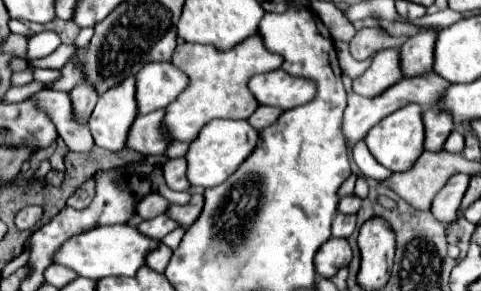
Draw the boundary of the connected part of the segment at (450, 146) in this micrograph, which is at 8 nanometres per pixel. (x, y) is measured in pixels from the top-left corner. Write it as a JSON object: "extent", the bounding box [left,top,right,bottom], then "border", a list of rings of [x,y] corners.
{"extent":[444,129,464,153],"border":[[[454,129],[452,135],[444,143],[444,149],[448,153],[462,153],[462,149],[464,149],[464,135],[458,129]]]}

